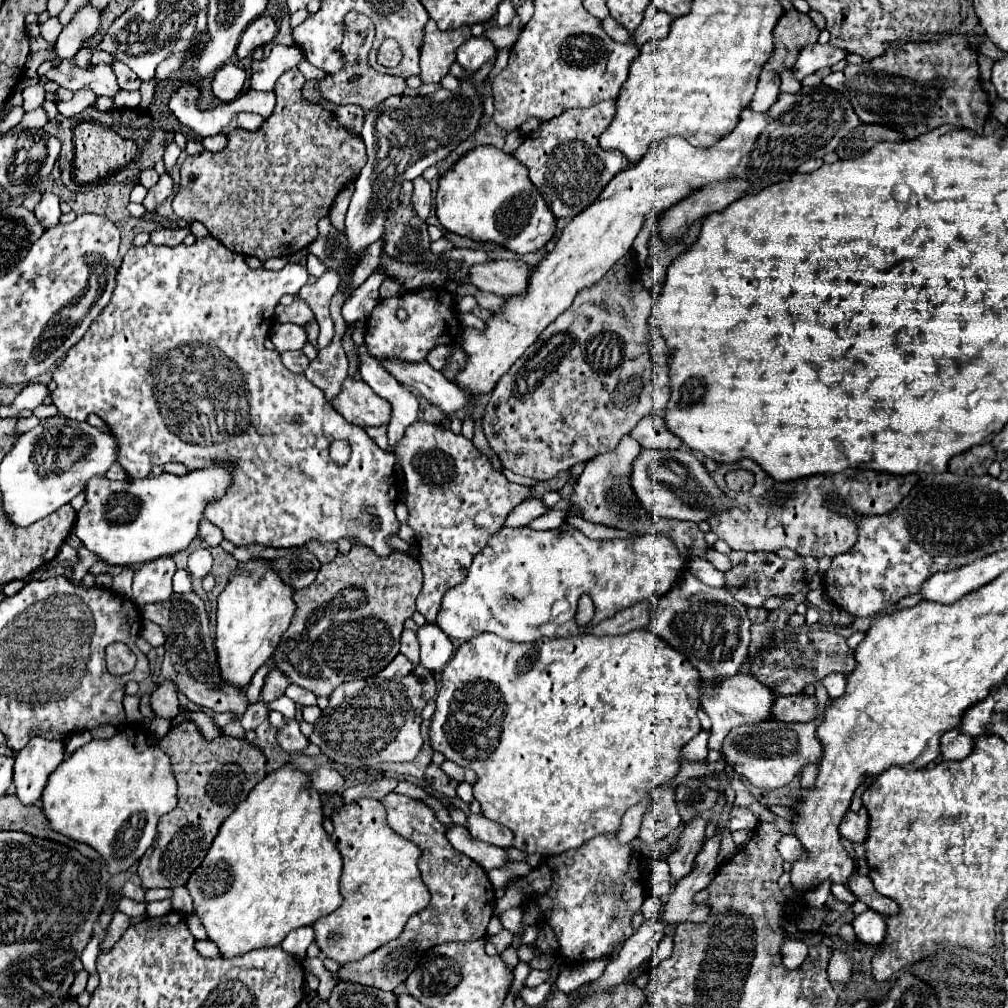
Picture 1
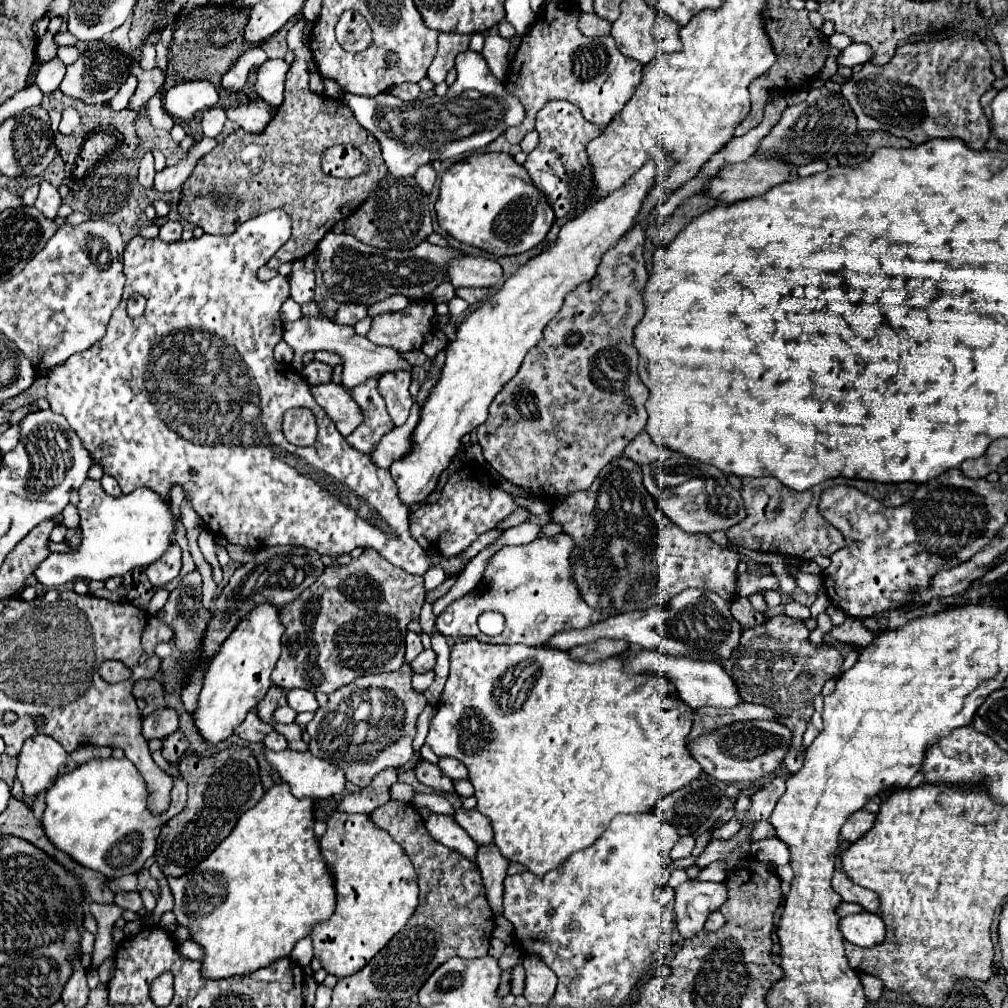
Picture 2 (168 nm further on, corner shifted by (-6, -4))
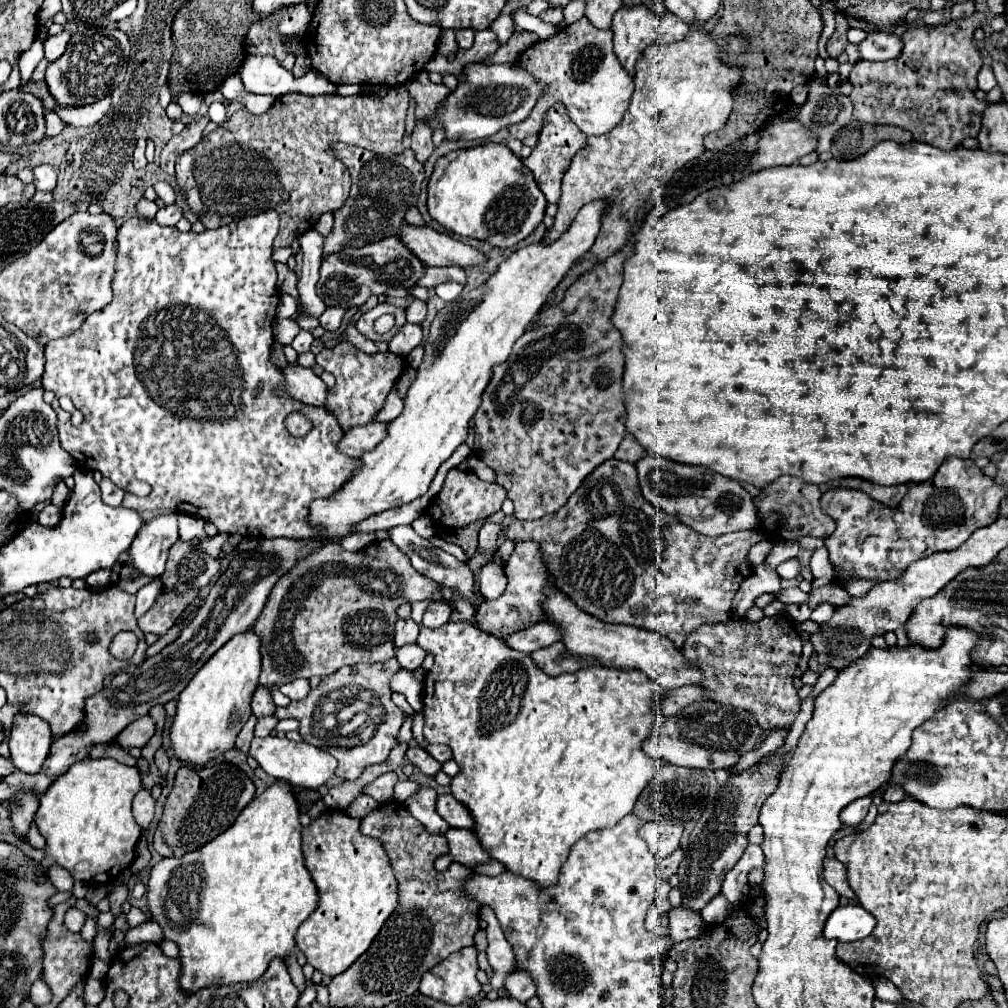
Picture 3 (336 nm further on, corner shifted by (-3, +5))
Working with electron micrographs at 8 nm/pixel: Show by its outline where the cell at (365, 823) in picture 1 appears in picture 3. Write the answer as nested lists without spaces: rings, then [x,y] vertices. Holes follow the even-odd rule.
[[[328,810],[320,818],[312,820],[310,826],[302,830],[302,850],[306,858],[306,868],[312,874],[314,884],[318,886],[320,902],[318,908],[302,922],[296,932],[296,946],[306,954],[306,960],[326,976],[336,976],[344,972],[358,956],[362,956],[380,928],[384,926],[386,918],[398,906],[398,880],[394,878],[392,862],[388,852],[384,850],[382,842],[372,836],[364,836],[360,832],[360,820],[352,818],[342,810]]]

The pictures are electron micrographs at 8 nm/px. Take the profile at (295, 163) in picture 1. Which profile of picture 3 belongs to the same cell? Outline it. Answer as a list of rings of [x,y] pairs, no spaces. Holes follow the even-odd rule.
[[[394,86],[386,98],[370,96],[306,96],[290,92],[278,96],[268,112],[250,116],[248,110],[238,110],[214,132],[202,138],[198,146],[184,152],[176,162],[176,180],[190,210],[206,228],[230,224],[240,216],[254,216],[264,210],[278,210],[280,232],[274,248],[288,248],[304,232],[312,230],[324,212],[336,212],[348,200],[350,172],[330,152],[330,144],[342,140],[352,146],[366,148],[374,154],[398,154],[404,150],[404,118],[408,112],[406,86]]]

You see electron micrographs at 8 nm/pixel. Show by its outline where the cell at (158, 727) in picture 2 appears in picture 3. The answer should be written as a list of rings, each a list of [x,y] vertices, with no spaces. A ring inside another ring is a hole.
[[[146,714],[142,718],[134,720],[130,726],[126,726],[126,730],[122,730],[122,734],[118,734],[116,742],[122,748],[132,748],[132,746],[142,748],[152,738],[154,732],[156,732],[156,722],[152,720],[150,714]]]

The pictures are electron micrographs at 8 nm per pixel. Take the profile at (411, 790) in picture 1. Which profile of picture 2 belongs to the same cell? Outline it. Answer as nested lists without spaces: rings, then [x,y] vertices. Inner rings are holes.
[[[395,783],[393,787],[391,787],[391,799],[395,799],[395,801],[403,801],[403,803],[409,803],[411,801],[411,797],[413,797],[413,787],[411,785],[405,785],[405,783]]]

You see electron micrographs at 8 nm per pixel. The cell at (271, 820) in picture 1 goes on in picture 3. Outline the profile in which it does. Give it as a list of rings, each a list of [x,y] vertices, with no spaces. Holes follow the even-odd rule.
[[[278,780],[270,788],[266,788],[260,796],[256,796],[246,810],[238,816],[238,822],[222,834],[222,838],[214,838],[214,842],[208,842],[202,846],[202,850],[196,850],[194,854],[184,854],[180,858],[162,858],[150,872],[148,880],[148,908],[154,918],[164,930],[164,938],[178,942],[180,946],[180,960],[182,960],[182,978],[180,986],[186,992],[196,992],[200,988],[206,988],[210,984],[236,984],[236,982],[252,982],[254,978],[262,976],[270,964],[272,958],[288,958],[294,948],[296,948],[296,930],[298,926],[316,910],[318,906],[318,888],[304,864],[304,854],[302,854],[302,824],[300,824],[300,810],[296,796],[292,792],[292,784],[286,780]]]

